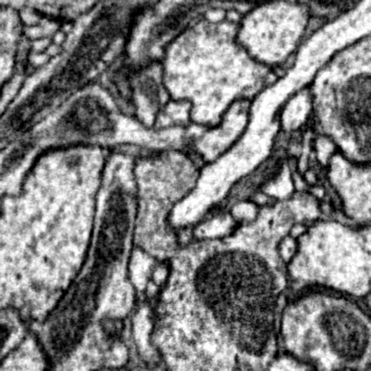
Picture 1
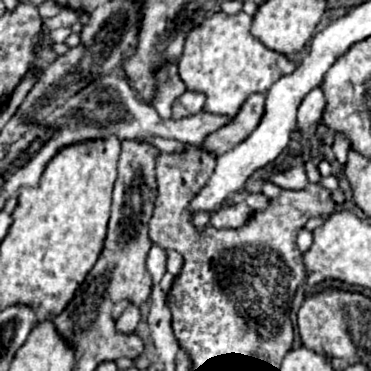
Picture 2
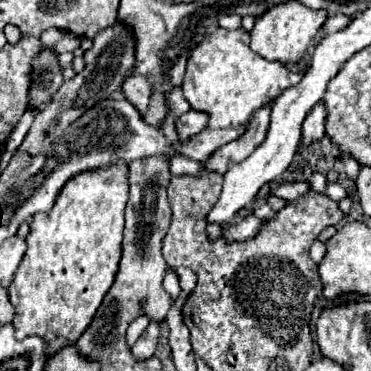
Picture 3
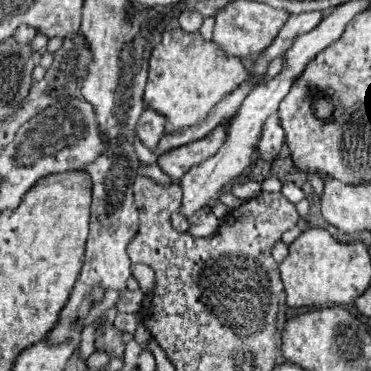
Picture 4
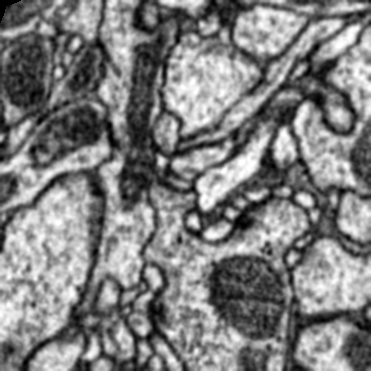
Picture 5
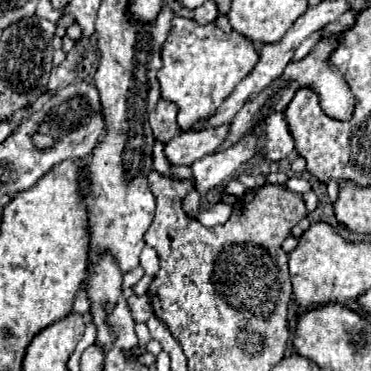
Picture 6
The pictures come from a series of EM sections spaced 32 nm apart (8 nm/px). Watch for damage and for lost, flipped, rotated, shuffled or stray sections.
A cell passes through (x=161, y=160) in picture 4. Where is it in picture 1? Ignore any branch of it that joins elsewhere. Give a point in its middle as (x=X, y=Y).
(x=212, y=144)

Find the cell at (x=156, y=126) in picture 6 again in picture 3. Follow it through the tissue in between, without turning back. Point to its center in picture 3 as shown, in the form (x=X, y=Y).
(x=193, y=121)

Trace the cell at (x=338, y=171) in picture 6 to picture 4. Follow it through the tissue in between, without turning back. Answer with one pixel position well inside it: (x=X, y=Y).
(x=365, y=75)

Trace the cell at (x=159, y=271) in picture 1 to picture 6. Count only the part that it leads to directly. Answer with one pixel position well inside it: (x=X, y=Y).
(x=149, y=260)

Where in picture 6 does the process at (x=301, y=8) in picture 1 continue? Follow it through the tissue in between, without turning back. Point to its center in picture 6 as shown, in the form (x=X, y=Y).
(x=262, y=17)

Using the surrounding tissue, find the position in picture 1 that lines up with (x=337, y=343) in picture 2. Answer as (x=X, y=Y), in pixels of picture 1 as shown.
(x=321, y=352)

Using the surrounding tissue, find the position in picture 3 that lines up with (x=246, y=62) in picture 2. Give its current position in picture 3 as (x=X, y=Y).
(x=250, y=76)

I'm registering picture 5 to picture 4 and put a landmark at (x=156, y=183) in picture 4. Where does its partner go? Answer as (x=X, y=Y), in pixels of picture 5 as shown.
(x=171, y=185)

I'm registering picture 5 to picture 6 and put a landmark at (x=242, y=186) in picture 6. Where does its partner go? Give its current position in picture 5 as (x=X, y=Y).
(x=244, y=201)

